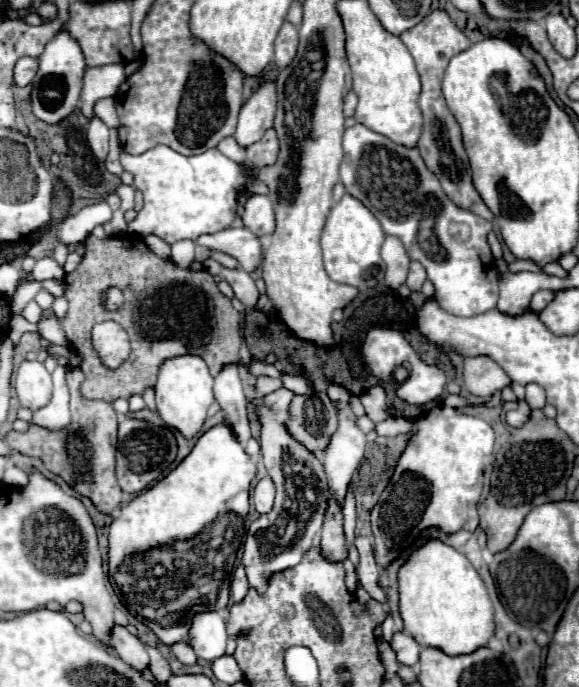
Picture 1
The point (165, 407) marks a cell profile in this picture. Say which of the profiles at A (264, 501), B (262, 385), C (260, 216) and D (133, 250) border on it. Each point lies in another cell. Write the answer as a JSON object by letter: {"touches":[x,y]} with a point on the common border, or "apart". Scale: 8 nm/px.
{"A":"apart","B":"apart","C":"apart","D":{"touches":[184,354]}}

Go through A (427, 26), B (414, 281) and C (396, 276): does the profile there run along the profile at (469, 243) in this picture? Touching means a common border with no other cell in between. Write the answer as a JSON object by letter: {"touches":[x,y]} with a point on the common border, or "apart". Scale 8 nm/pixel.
{"A":{"touches":[447,194]},"B":{"touches":[422,265]},"C":{"touches":[402,243]}}

